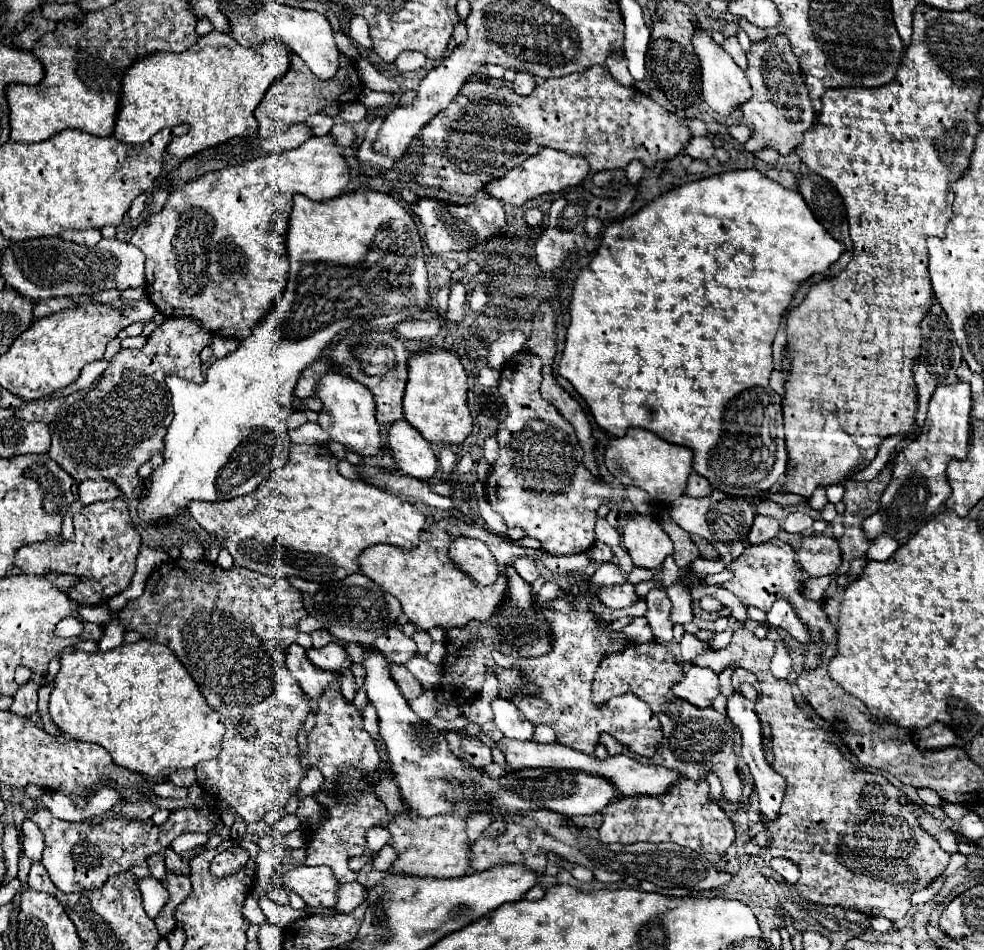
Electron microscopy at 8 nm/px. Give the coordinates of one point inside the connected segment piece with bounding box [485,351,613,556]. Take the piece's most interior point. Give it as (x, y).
(539, 482)

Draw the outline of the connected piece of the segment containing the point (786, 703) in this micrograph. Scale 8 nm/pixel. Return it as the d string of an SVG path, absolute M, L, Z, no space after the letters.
M739 628L733 632L731 644L727 648L707 652L699 660L693 660L693 664L707 666L713 672L721 672L729 664L735 664L757 676L761 694L755 702L755 712L761 720L765 758L775 772L785 776L787 782L787 792L779 816L775 820L769 820L759 812L761 822L765 822L767 830L771 832L769 844L771 854L789 858L799 866L801 878L797 882L797 888L801 888L807 894L807 898L831 906L855 908L867 916L885 916L897 922L911 908L913 892L923 890L933 878L943 874L951 860L951 854L941 850L937 838L923 830L921 824L917 822L919 814L929 814L925 806L919 806L915 802L901 804L899 802L899 798L903 796L901 788L893 786L881 774L865 772L853 766L847 758L843 758L837 746L827 740L825 732L799 710L799 706L793 700L789 682L777 680L769 670L773 654L775 644L771 640L767 638L759 640L751 630Z

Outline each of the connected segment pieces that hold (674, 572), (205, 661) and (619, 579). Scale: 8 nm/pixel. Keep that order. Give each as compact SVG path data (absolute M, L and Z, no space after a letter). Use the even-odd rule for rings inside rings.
M669 554L669 556L665 558L661 570L657 570L651 580L661 582L663 588L669 588L671 584L679 582L679 568L677 568L677 564L675 564L675 560L673 560L673 554Z
M171 558L149 574L143 594L129 600L117 616L123 628L141 632L149 642L169 646L201 688L207 704L225 716L227 730L223 736L223 748L215 760L197 764L197 784L213 796L217 792L217 798L227 800L247 822L257 822L267 812L281 810L305 776L297 756L297 734L311 708L285 664L285 648L295 642L299 620L307 618L305 606L301 604L301 592L297 592L287 578L265 576L249 568L233 566L231 570L225 570L205 558ZM239 722L253 724L257 728L257 738L239 738L235 732Z
M607 562L607 564L601 564L599 568L597 568L597 572L591 576L591 580L587 582L587 586L589 586L589 592L593 594L593 596L597 596L597 588L599 586L613 586L613 584L623 584L623 582L627 582L627 576L613 564L613 562Z

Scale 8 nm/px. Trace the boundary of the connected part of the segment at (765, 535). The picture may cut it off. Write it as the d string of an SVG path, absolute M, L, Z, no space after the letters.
M755 516L753 528L749 532L749 542L751 544L761 544L771 540L779 532L779 522L769 516Z

